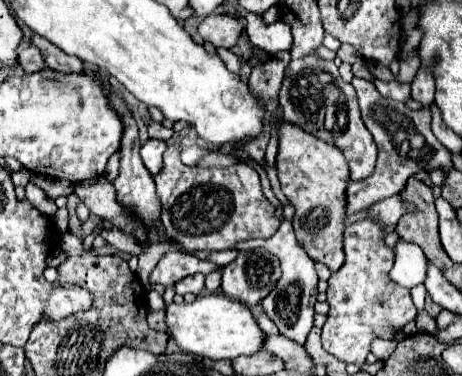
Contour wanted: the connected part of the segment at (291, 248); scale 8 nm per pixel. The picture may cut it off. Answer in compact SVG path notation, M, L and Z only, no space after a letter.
M283 220L279 230L267 238L267 240L247 240L239 242L235 246L237 250L255 250L255 248L265 248L271 254L275 254L281 262L281 280L273 288L273 292L261 302L265 314L277 324L279 332L285 334L287 338L295 340L297 344L305 344L309 330L313 328L313 304L317 300L317 274L315 274L315 262L307 256L307 252L297 244L293 226L289 220Z

